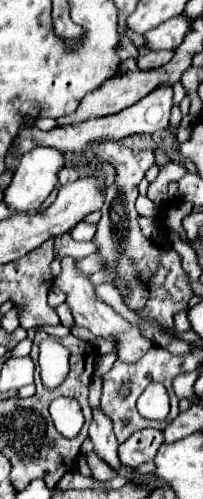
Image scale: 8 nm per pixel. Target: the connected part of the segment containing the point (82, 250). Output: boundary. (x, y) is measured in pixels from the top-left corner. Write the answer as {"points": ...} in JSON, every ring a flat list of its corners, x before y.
{"points":[[66,233,66,235,60,235,58,239,56,239,56,243,54,243,54,253,56,253,56,257,72,257,72,259,82,259,82,257,86,257,86,255,92,255,96,251,96,247,94,247,94,243,92,241,88,241,88,243,78,243,78,241,74,241,72,237,70,237,70,233]]}

